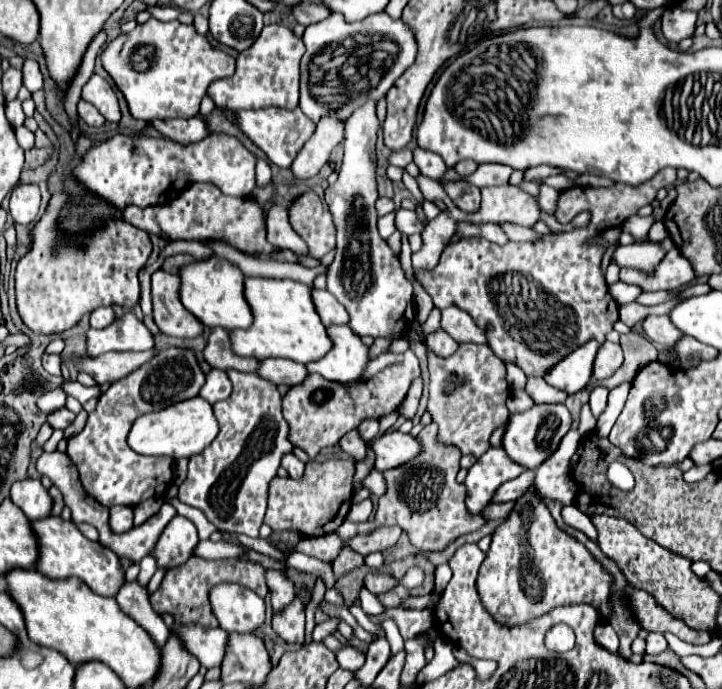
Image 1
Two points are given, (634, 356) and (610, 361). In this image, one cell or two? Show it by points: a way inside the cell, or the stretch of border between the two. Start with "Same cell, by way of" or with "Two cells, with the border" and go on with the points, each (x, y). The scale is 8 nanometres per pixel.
Two cells, with the border (593, 381), (610, 378), (623, 365), (624, 354), (619, 343)

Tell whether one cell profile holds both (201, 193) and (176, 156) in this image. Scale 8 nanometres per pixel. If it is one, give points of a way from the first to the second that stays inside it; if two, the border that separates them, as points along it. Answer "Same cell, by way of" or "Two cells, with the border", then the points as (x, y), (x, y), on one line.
Two cells, with the border (145, 207), (163, 205), (168, 203), (168, 201), (173, 201), (185, 188), (194, 183), (214, 184), (227, 196), (250, 197)

